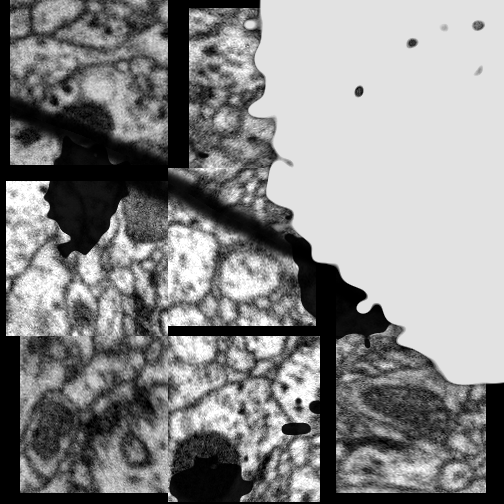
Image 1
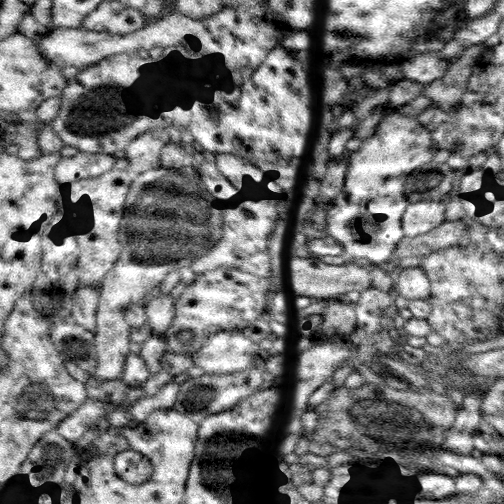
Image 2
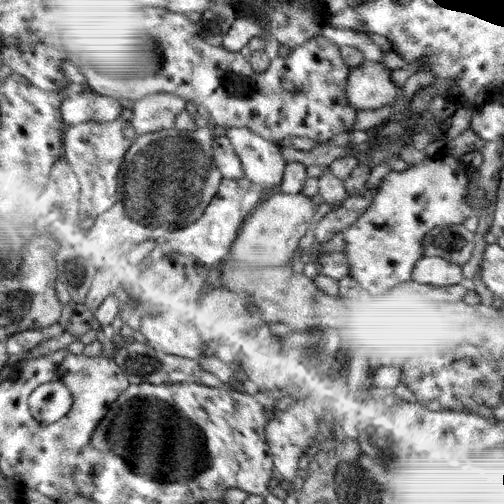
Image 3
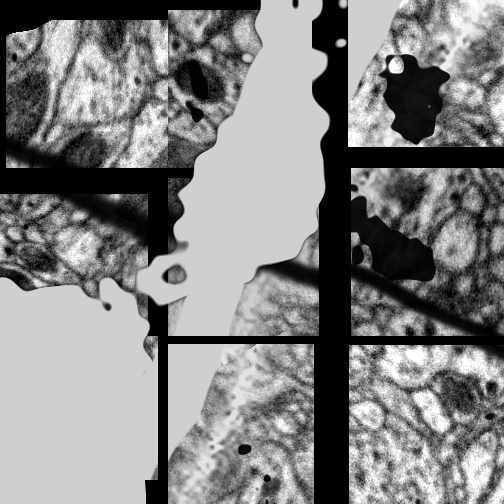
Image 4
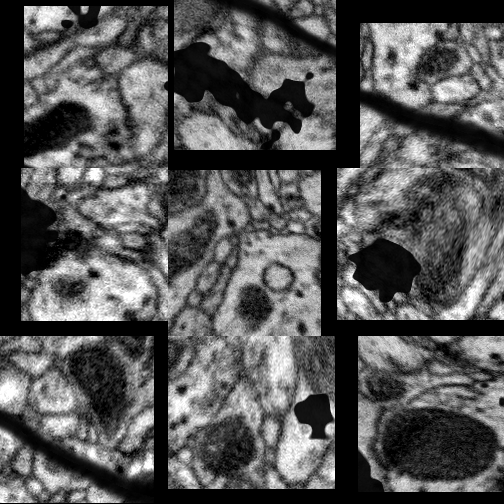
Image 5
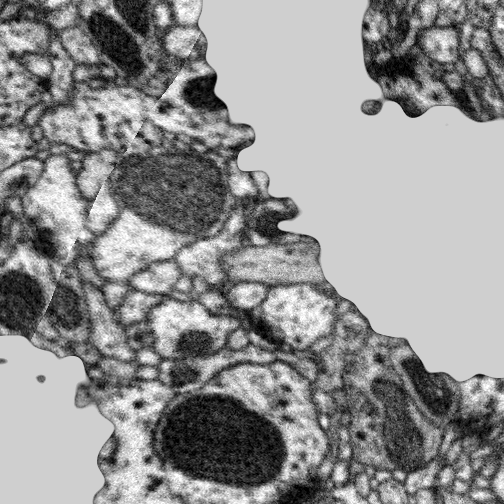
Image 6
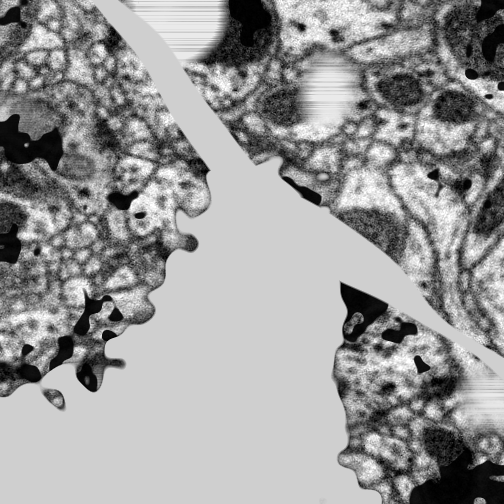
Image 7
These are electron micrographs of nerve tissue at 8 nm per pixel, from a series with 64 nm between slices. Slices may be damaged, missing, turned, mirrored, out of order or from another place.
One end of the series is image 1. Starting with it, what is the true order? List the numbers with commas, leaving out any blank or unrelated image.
1, 2, 3, 4, 5, 6, 7

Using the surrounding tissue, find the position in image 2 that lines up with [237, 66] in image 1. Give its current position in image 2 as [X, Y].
[230, 46]

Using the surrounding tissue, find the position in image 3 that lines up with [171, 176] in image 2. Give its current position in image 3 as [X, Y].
[177, 139]

